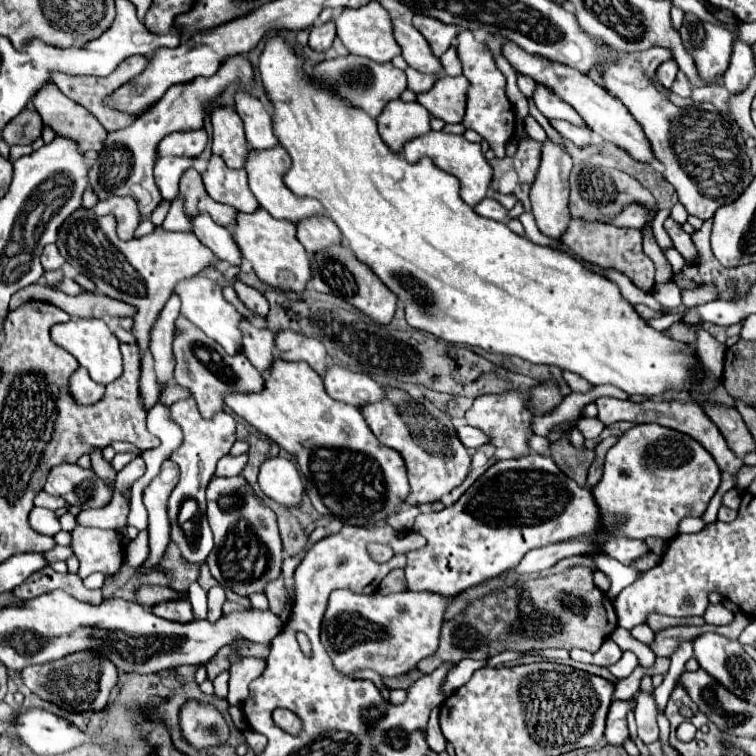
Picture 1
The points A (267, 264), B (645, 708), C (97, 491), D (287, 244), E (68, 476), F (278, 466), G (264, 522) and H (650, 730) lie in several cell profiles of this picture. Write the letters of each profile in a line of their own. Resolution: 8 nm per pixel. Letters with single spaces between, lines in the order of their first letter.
A D
B H
C E
F
G

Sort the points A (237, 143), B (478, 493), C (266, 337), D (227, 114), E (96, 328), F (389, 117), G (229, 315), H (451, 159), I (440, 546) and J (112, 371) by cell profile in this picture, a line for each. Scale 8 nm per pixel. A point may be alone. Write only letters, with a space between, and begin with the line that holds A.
A D
B I
C
E J
F
G
H

